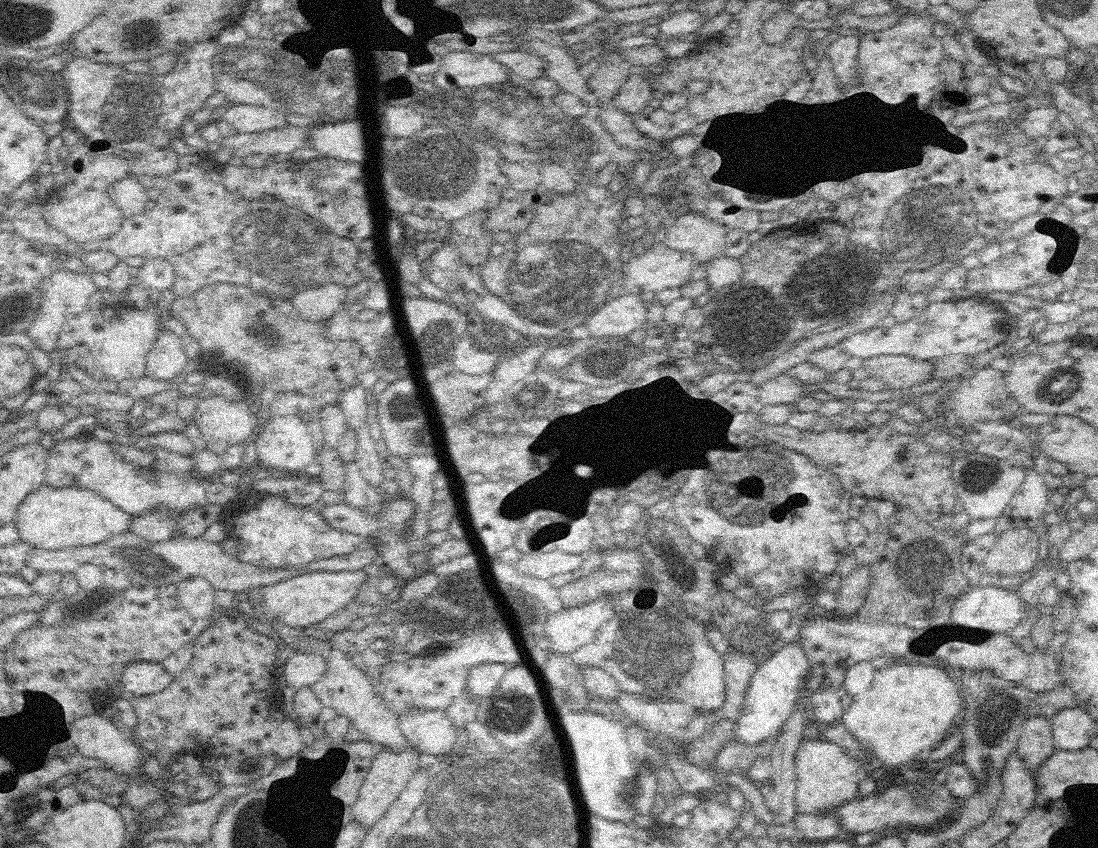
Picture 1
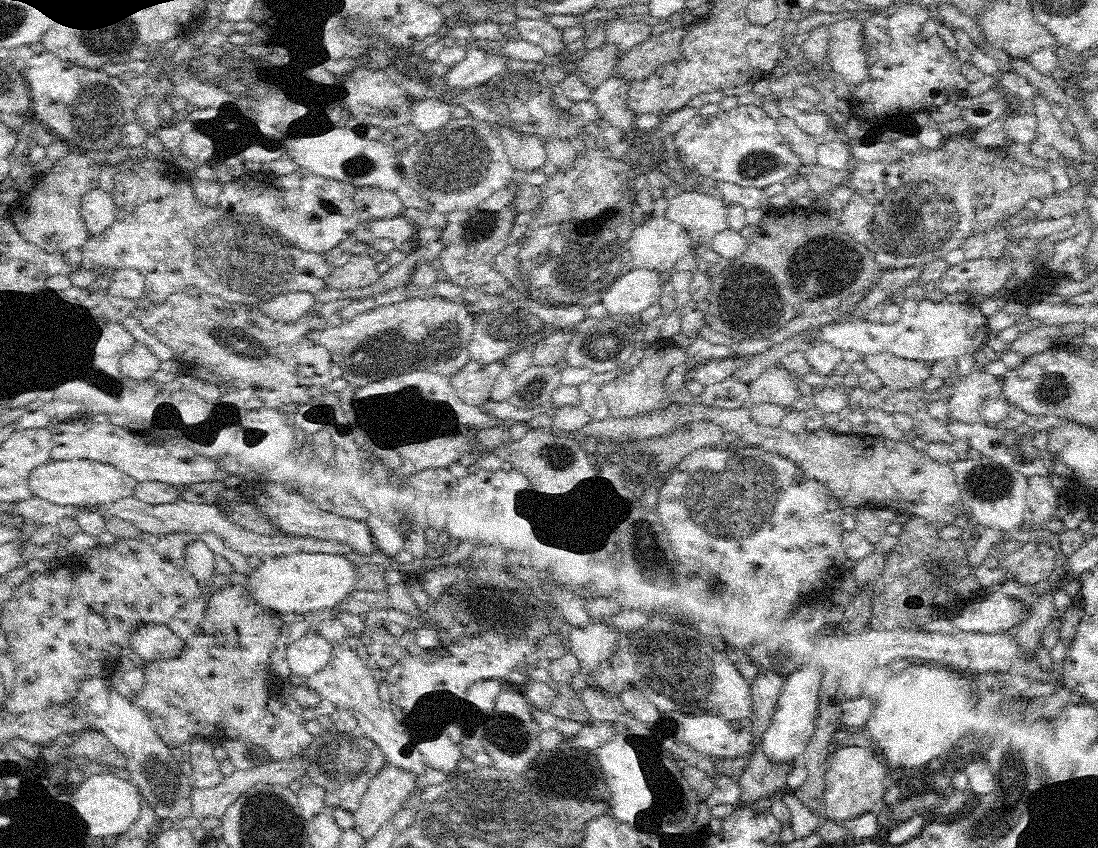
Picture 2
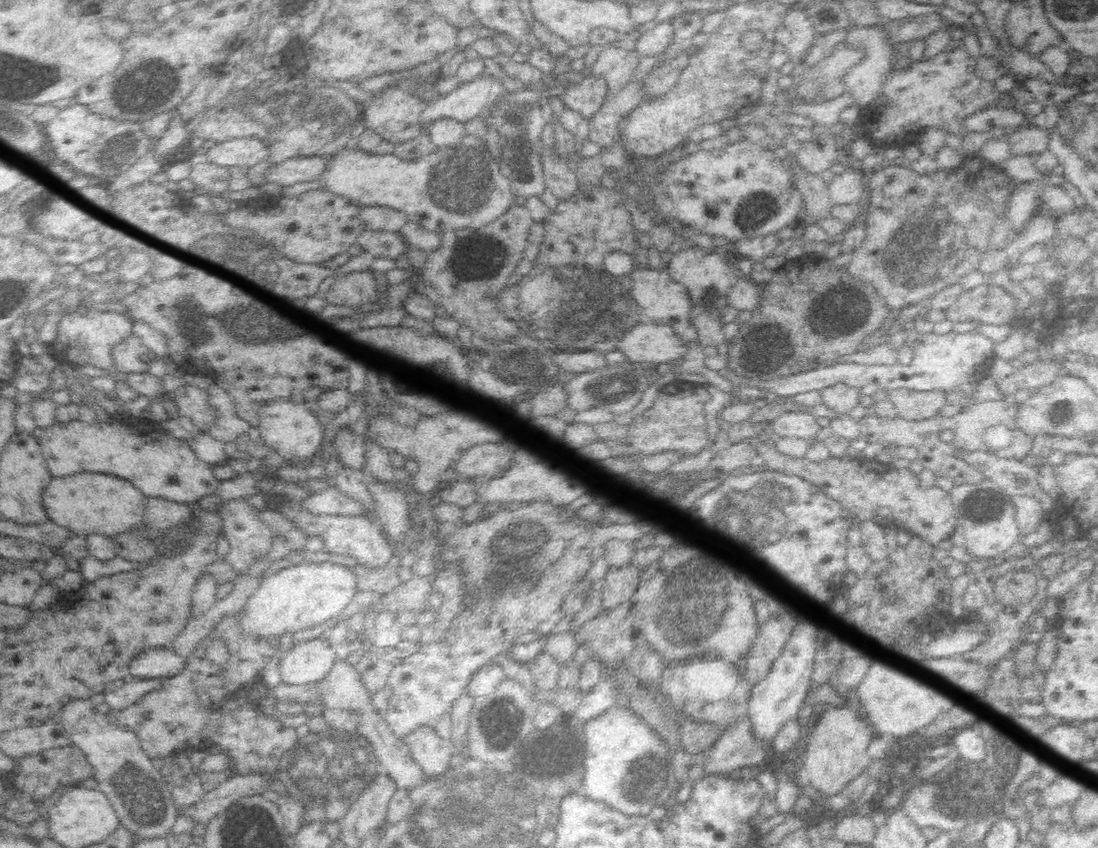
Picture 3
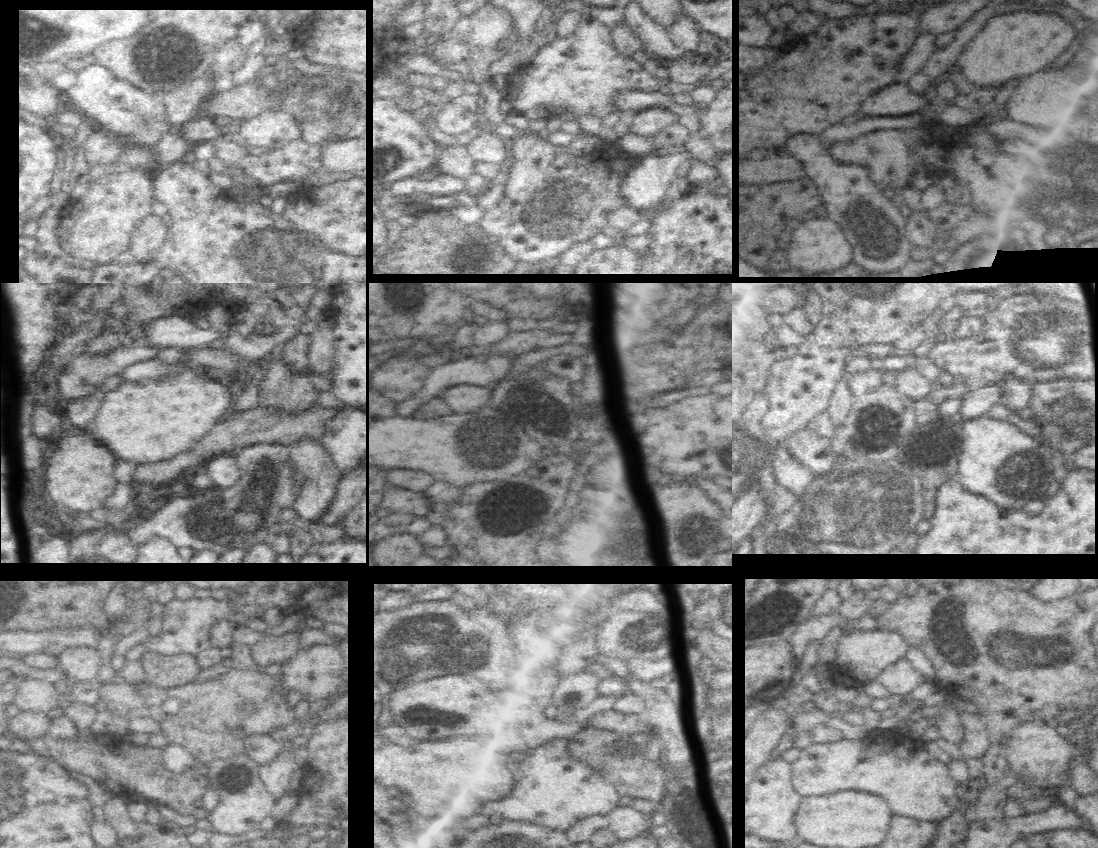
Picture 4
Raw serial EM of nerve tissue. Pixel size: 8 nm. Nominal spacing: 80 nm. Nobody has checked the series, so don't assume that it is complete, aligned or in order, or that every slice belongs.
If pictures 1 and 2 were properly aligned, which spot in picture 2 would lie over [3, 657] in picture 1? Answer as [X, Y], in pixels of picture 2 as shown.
[7, 609]

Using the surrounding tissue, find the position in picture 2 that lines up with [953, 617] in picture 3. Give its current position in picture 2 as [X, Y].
[967, 596]

